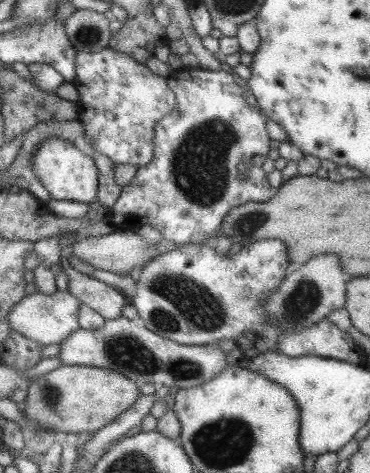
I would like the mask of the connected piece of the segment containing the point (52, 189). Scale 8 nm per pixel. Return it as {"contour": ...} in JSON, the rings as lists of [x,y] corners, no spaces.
{"contour":[[[48,138],[38,144],[30,158],[30,169],[54,200],[88,203],[96,199],[99,175],[96,164],[90,155],[84,155],[68,140]]]}

